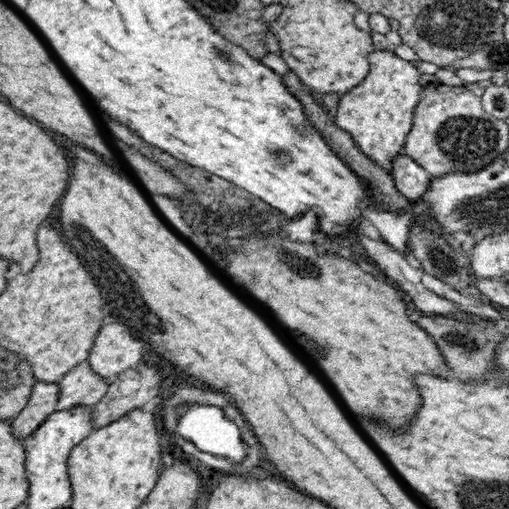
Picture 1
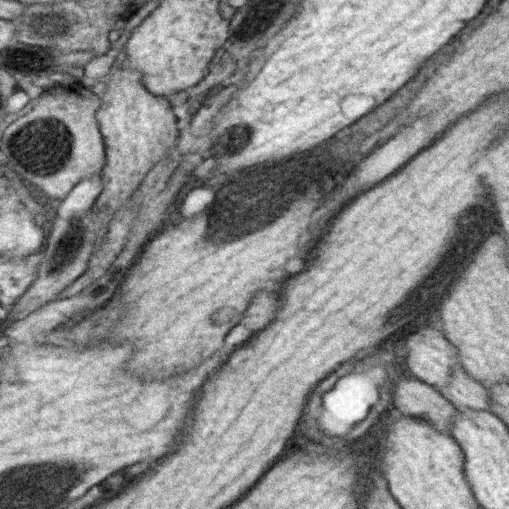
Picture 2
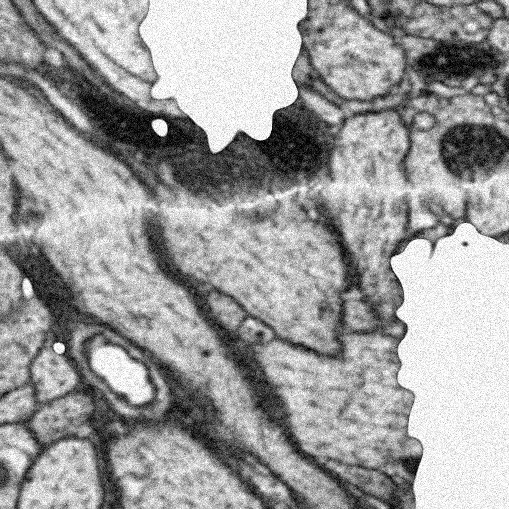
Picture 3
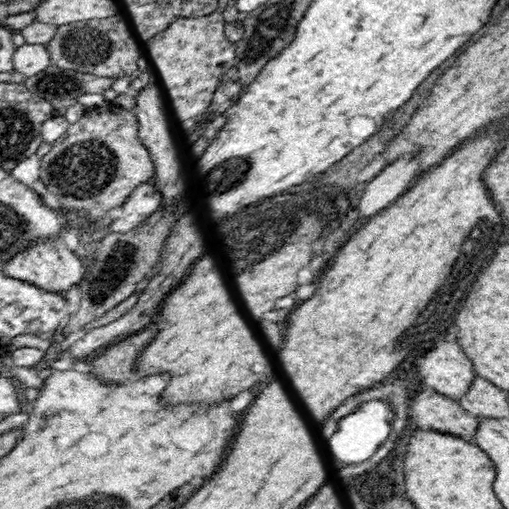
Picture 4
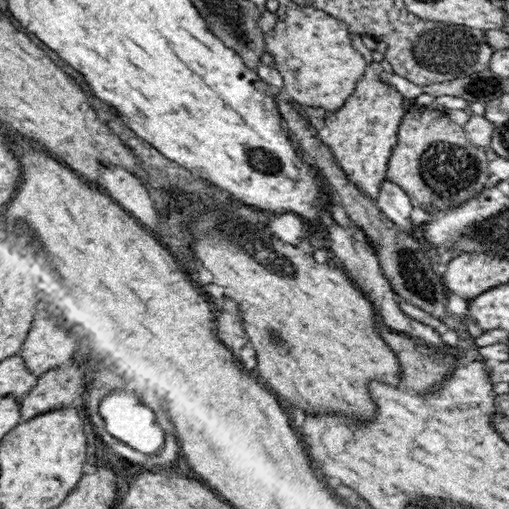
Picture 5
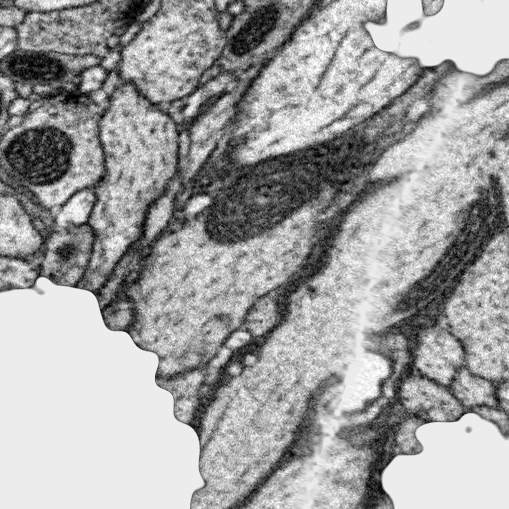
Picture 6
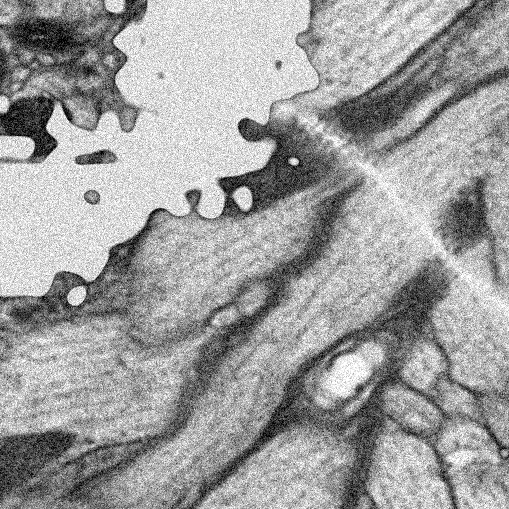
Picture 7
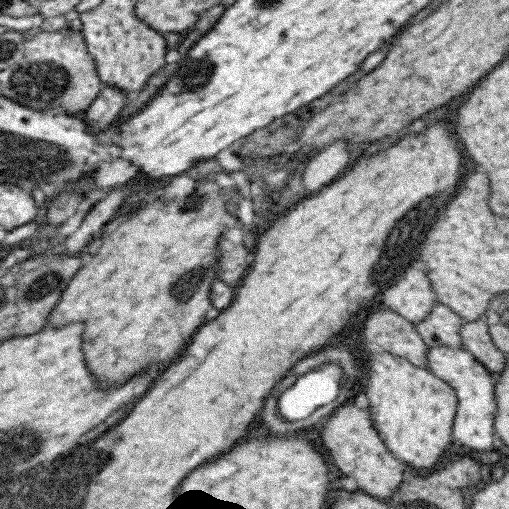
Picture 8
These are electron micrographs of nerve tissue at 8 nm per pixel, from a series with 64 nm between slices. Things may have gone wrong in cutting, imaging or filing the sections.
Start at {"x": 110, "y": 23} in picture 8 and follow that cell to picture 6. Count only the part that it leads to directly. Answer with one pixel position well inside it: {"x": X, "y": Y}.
{"x": 140, "y": 144}

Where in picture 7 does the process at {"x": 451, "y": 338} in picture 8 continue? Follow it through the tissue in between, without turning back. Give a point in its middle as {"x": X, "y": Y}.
{"x": 456, "y": 401}

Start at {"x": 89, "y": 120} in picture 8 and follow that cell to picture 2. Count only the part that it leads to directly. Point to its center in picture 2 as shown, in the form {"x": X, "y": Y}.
{"x": 85, "y": 193}

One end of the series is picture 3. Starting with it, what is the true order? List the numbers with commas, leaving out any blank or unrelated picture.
3, 7, 6, 2, 4, 5, 1, 8

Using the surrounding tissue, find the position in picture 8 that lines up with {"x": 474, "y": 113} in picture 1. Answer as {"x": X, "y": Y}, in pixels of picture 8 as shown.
{"x": 32, "y": 61}

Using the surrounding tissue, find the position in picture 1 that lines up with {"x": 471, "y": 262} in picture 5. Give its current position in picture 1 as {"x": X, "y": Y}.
{"x": 497, "y": 236}

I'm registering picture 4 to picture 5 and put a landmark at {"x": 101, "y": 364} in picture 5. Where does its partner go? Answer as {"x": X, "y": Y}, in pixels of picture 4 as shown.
{"x": 385, "y": 387}

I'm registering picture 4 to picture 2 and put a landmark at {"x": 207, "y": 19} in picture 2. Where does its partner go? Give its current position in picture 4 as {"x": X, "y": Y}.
{"x": 212, "y": 47}

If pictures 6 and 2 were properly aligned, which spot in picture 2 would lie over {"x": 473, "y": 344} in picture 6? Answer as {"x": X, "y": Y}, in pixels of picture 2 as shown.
{"x": 471, "y": 351}

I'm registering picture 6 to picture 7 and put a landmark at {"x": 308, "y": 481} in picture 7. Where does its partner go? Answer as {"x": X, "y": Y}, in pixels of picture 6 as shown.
{"x": 334, "y": 483}

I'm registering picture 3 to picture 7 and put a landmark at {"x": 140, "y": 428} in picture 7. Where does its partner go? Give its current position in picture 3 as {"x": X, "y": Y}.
{"x": 336, "y": 448}

